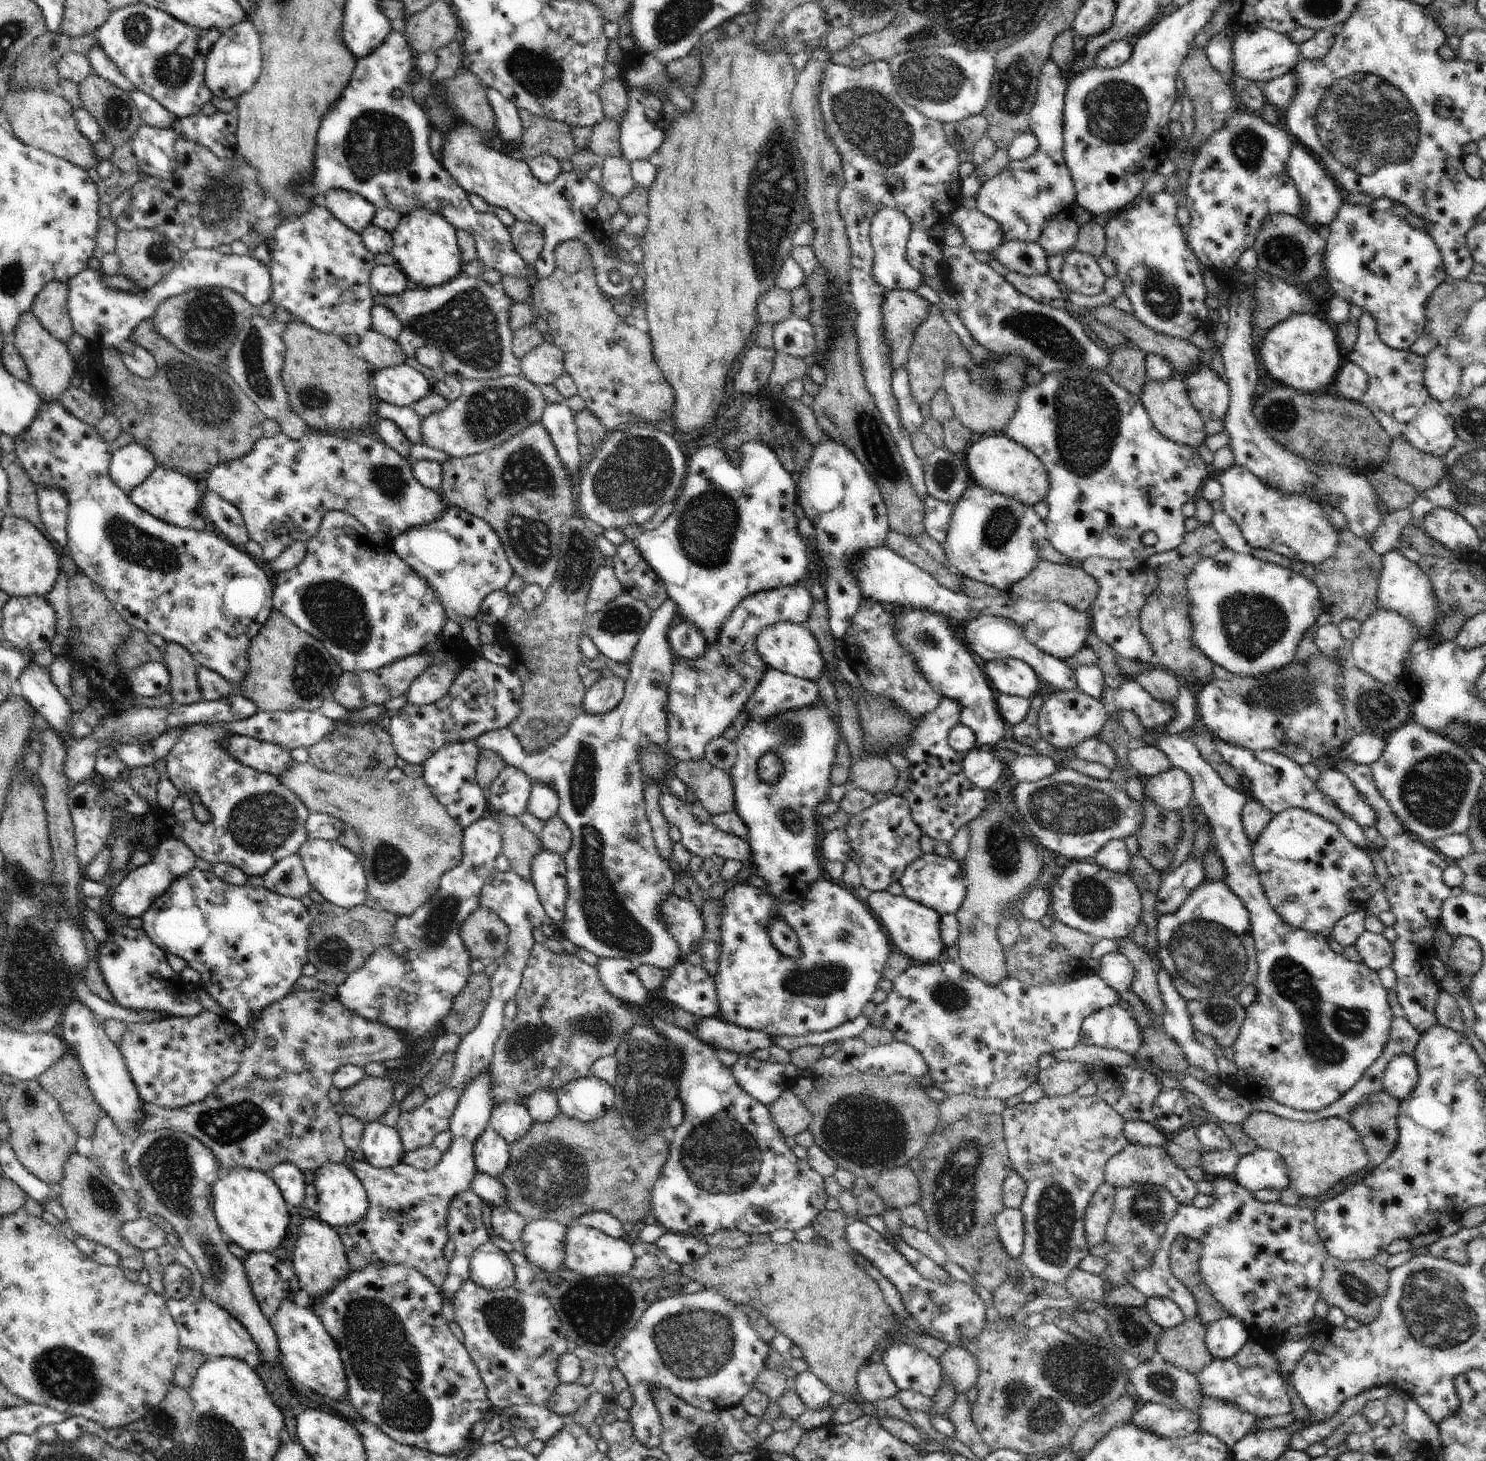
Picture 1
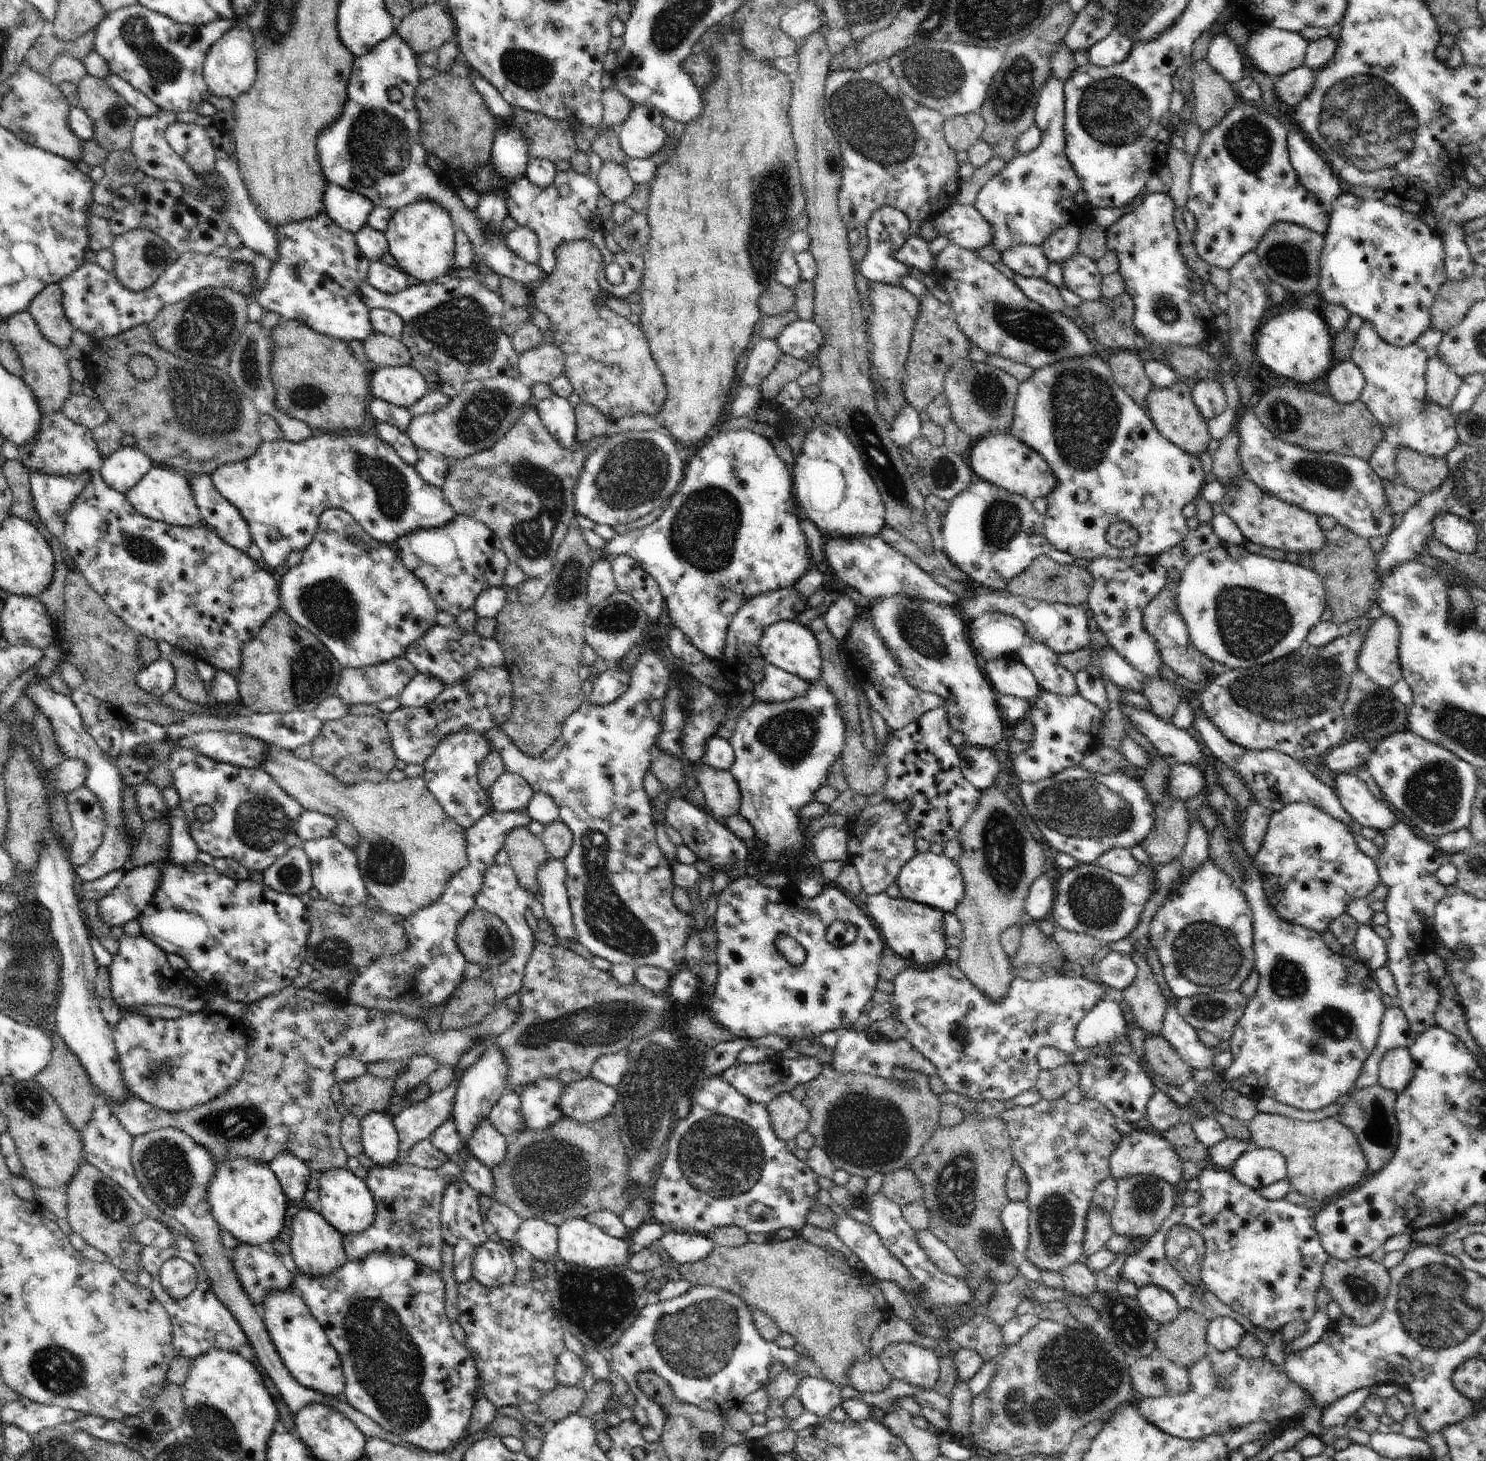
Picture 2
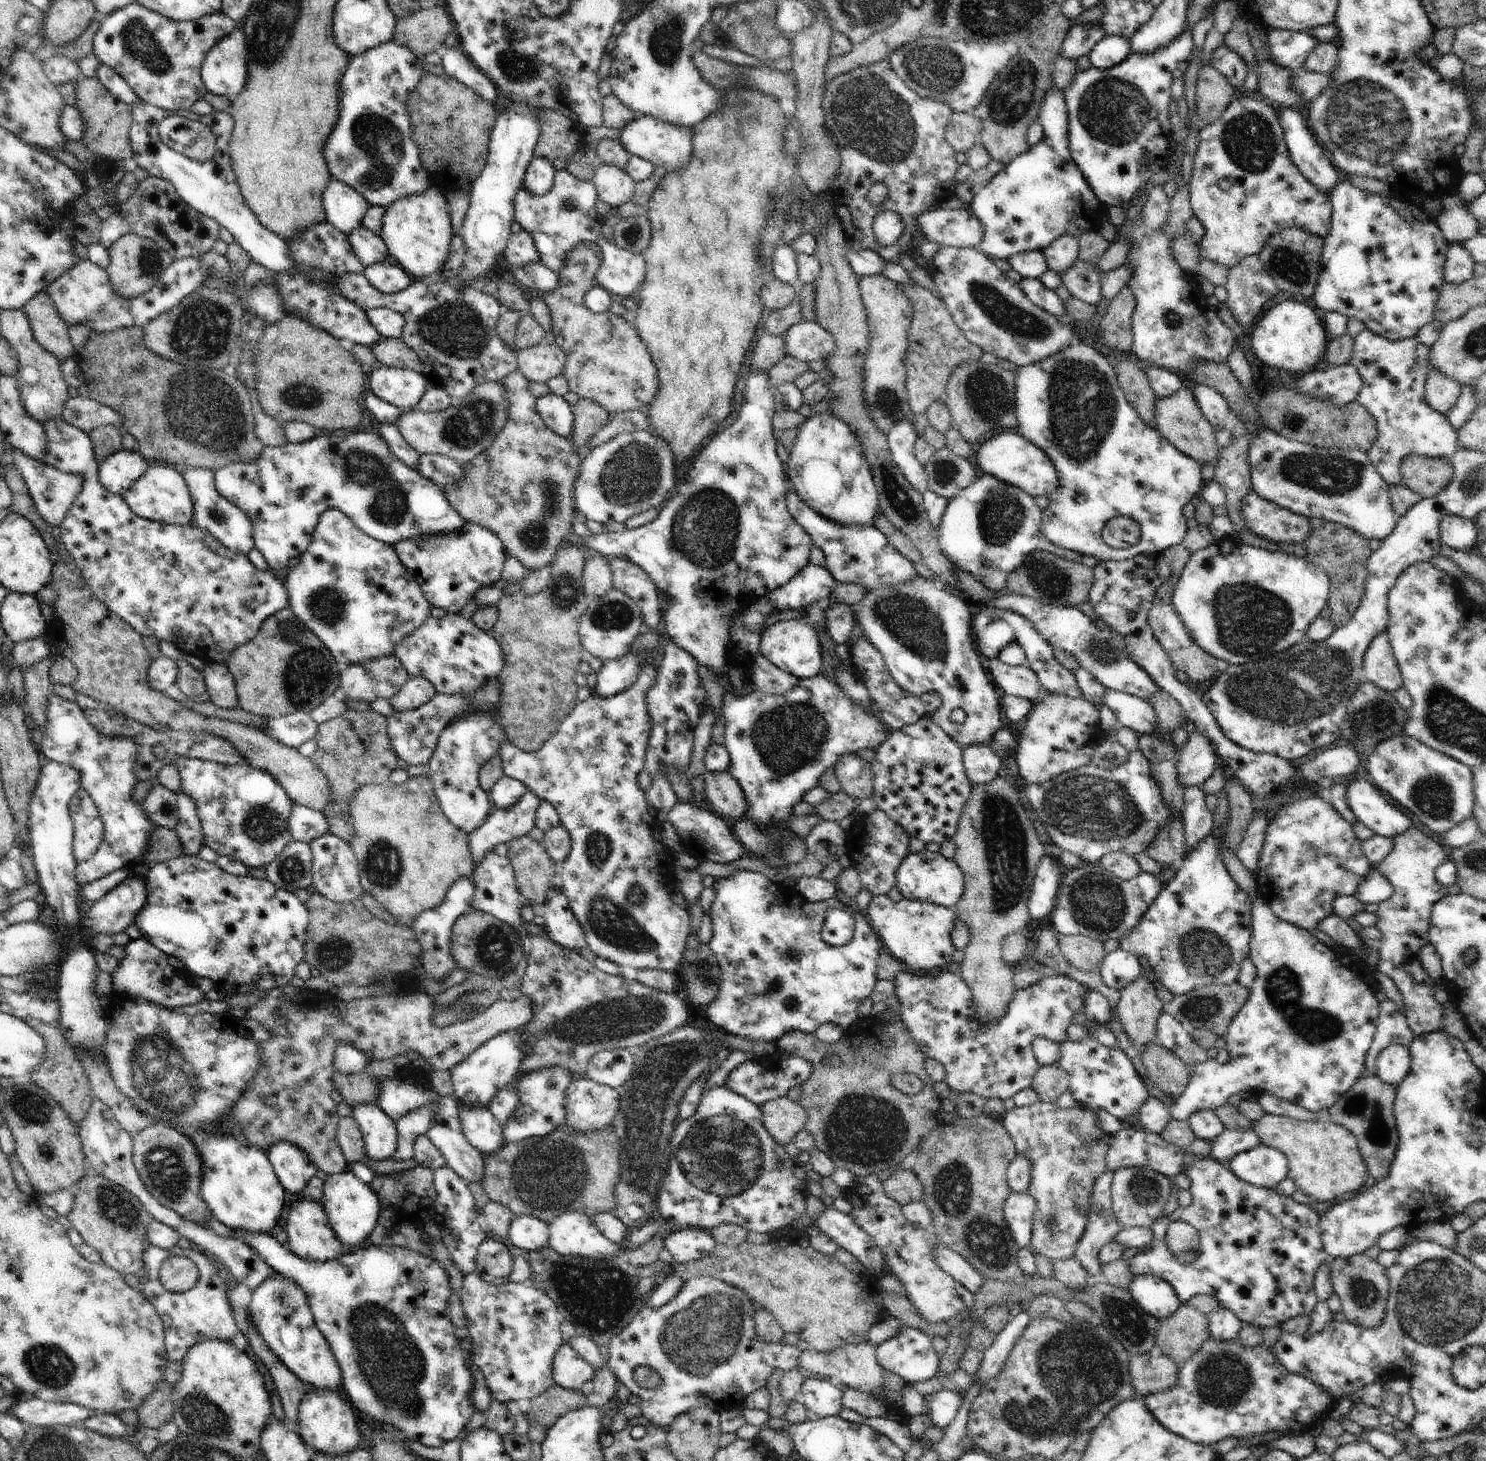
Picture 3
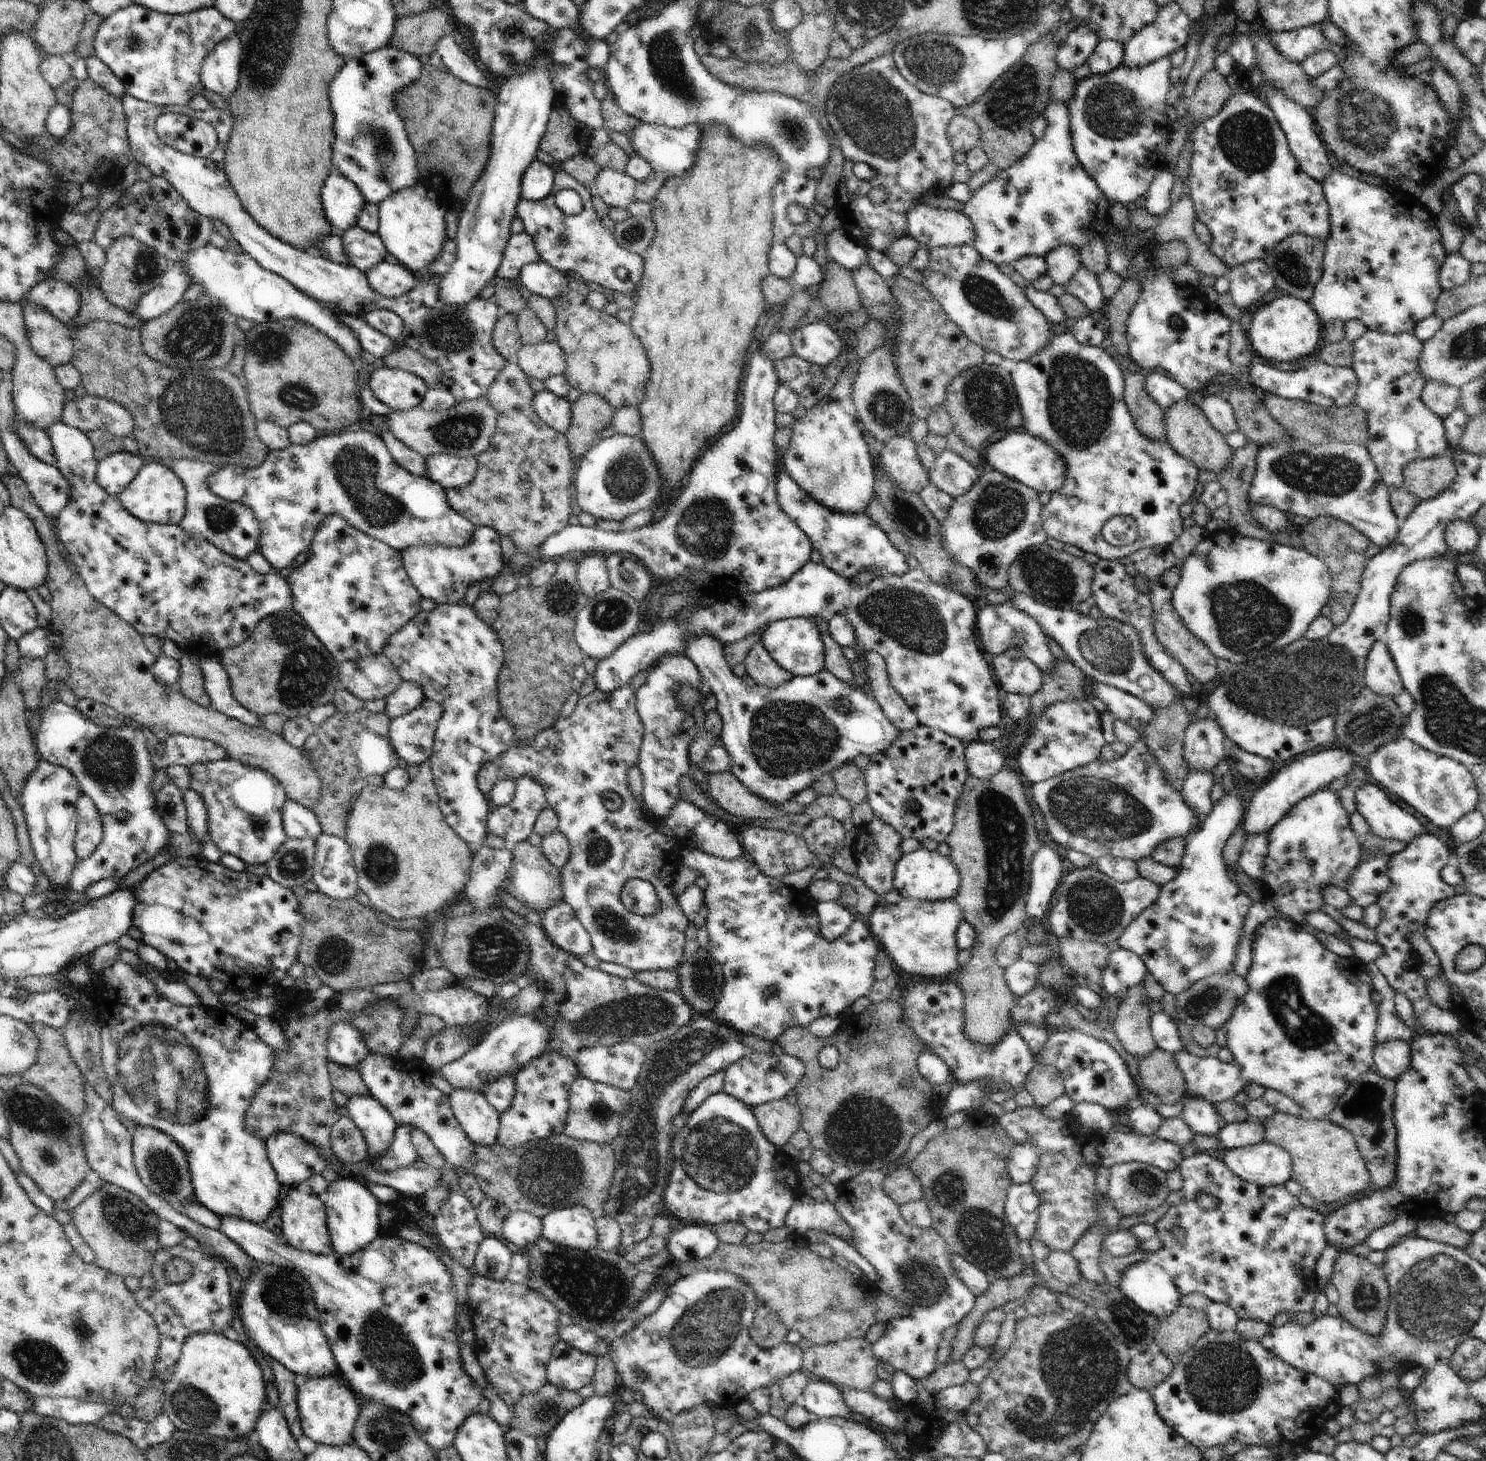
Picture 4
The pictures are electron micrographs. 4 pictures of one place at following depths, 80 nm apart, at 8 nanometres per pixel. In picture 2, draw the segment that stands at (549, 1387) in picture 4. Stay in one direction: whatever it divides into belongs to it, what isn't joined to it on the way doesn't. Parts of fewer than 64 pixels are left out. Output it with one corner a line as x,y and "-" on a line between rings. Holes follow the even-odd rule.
558,1383
556,1388
541,1398
536,1404
539,1411
556,1423
574,1414
582,1406
587,1392
578,1385
563,1385

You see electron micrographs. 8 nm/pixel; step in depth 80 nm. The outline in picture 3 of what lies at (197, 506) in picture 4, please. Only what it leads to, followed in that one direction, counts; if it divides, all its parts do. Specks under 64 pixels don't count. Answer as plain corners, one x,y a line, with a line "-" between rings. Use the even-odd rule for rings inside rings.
184,466
179,468
181,475
186,480
188,490
192,500
192,520
190,526
198,528
198,530
205,530
220,544
224,544
226,548
240,555
248,555
248,552
254,548
254,526
250,518
246,516
240,508
237,508
225,500
215,490
215,471
208,470
208,468
196,468
196,466

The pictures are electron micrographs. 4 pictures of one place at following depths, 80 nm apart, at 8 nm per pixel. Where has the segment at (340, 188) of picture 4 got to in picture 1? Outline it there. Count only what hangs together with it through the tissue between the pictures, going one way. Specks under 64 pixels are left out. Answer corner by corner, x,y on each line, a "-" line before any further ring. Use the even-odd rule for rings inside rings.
342,189
329,190
321,200
323,205
340,222
359,235
372,223
378,208
359,194

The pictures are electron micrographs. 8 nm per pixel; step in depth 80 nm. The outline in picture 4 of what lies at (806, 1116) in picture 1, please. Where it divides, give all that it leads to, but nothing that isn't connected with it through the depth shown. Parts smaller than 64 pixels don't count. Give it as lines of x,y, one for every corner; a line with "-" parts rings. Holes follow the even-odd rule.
776,1099
751,1108
766,1138
780,1147
788,1144
791,1136
801,1127
802,1113
786,1099

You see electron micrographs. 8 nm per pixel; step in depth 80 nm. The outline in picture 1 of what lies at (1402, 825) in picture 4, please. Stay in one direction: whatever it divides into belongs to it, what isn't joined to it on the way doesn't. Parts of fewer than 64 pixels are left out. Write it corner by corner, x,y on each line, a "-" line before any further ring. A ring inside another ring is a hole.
1325,769
1320,772
1320,777
1312,782
1322,794
1331,798
1345,815
1355,820
1362,828
1373,826
1377,813
1365,798
1358,796
1359,790
1345,774
1334,769

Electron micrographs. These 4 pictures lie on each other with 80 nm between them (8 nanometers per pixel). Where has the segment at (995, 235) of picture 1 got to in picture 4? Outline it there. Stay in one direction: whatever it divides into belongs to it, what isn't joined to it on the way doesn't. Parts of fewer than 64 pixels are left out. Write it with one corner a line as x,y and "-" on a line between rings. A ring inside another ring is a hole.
923,203
918,204
910,213
907,213
908,236
916,239
920,245
925,244
929,248
942,247
943,245
957,246
972,244
976,237
974,224
962,211
942,210
931,208

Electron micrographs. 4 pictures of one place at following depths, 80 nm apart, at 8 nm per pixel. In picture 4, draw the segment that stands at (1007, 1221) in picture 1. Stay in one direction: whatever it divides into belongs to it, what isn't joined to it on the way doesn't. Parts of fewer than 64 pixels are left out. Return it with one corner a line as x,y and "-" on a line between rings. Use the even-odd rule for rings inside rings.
1011,1183
1005,1200
1005,1215
1020,1241
1030,1241
1035,1236
1039,1204
1039,1194
1030,1183

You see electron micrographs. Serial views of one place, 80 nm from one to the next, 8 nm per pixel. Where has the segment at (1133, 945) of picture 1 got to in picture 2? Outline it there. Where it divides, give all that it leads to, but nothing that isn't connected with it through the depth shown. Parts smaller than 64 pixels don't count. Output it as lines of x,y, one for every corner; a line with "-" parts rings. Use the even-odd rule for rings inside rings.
1135,950
1130,956
1137,964
1138,972
1130,986
1124,990
1123,1008
1134,1015
1134,1021
1144,1029
1147,1036
1155,1035
1162,1030
1168,1000
1162,995
1146,957

